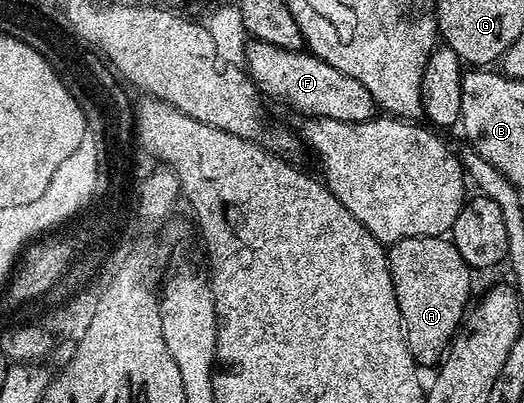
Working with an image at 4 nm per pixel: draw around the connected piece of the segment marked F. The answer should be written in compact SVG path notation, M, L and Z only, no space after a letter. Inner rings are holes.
M252 40L247 43L244 61L246 73L256 83L256 89L261 95L269 94L293 106L298 113L308 114L309 119L364 122L377 113L377 104L363 84L358 84L354 76L346 76L346 72L338 72L338 68L330 68L330 64L315 58L311 52L274 48L274 44Z

